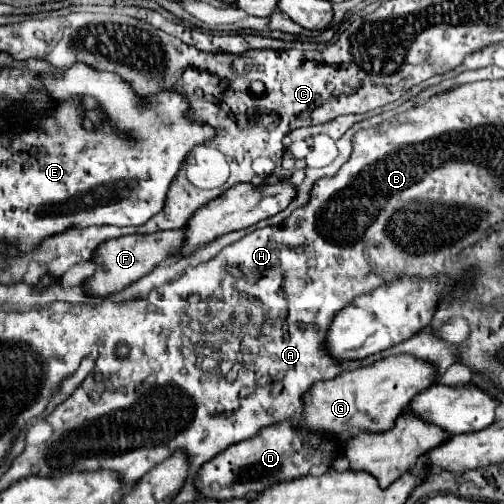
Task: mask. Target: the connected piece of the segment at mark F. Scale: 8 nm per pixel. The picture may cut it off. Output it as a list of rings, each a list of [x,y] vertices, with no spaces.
[[[183,227],[171,229],[171,231],[159,231],[159,233],[151,233],[151,235],[127,235],[127,237],[107,241],[99,247],[99,251],[95,255],[97,271],[91,279],[85,281],[85,289],[93,297],[105,297],[105,295],[117,293],[117,291],[125,289],[127,285],[131,285],[133,281],[137,281],[139,277],[143,277],[145,273],[153,271],[161,261],[177,257],[183,243],[185,243]]]

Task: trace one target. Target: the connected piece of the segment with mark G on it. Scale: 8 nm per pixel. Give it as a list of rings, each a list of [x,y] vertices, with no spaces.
[[[401,353],[383,357],[373,365],[343,371],[335,379],[315,383],[305,397],[305,409],[297,417],[297,423],[305,429],[329,433],[379,433],[391,429],[393,421],[401,415],[401,409],[405,409],[417,393],[435,385],[435,375],[435,365],[425,359],[417,359],[415,355]]]

